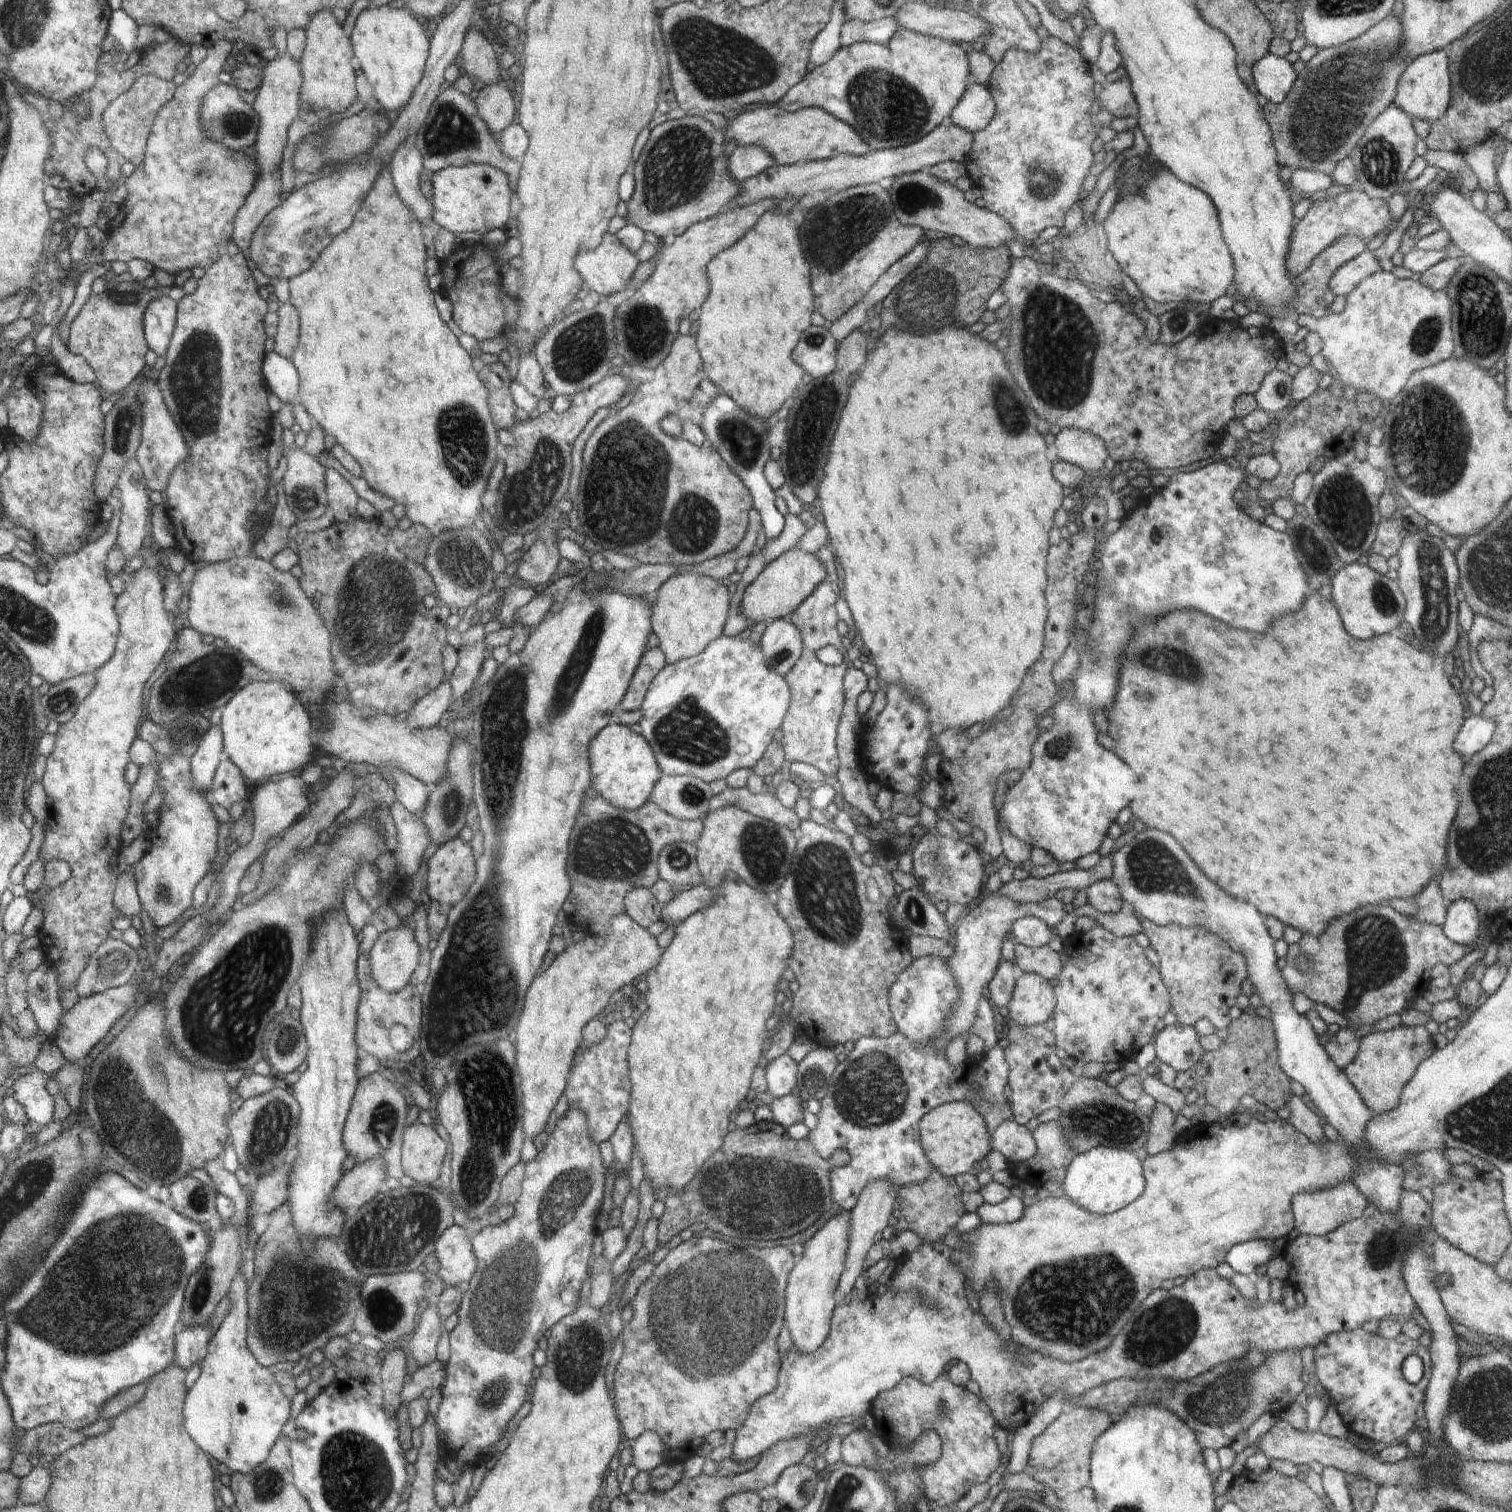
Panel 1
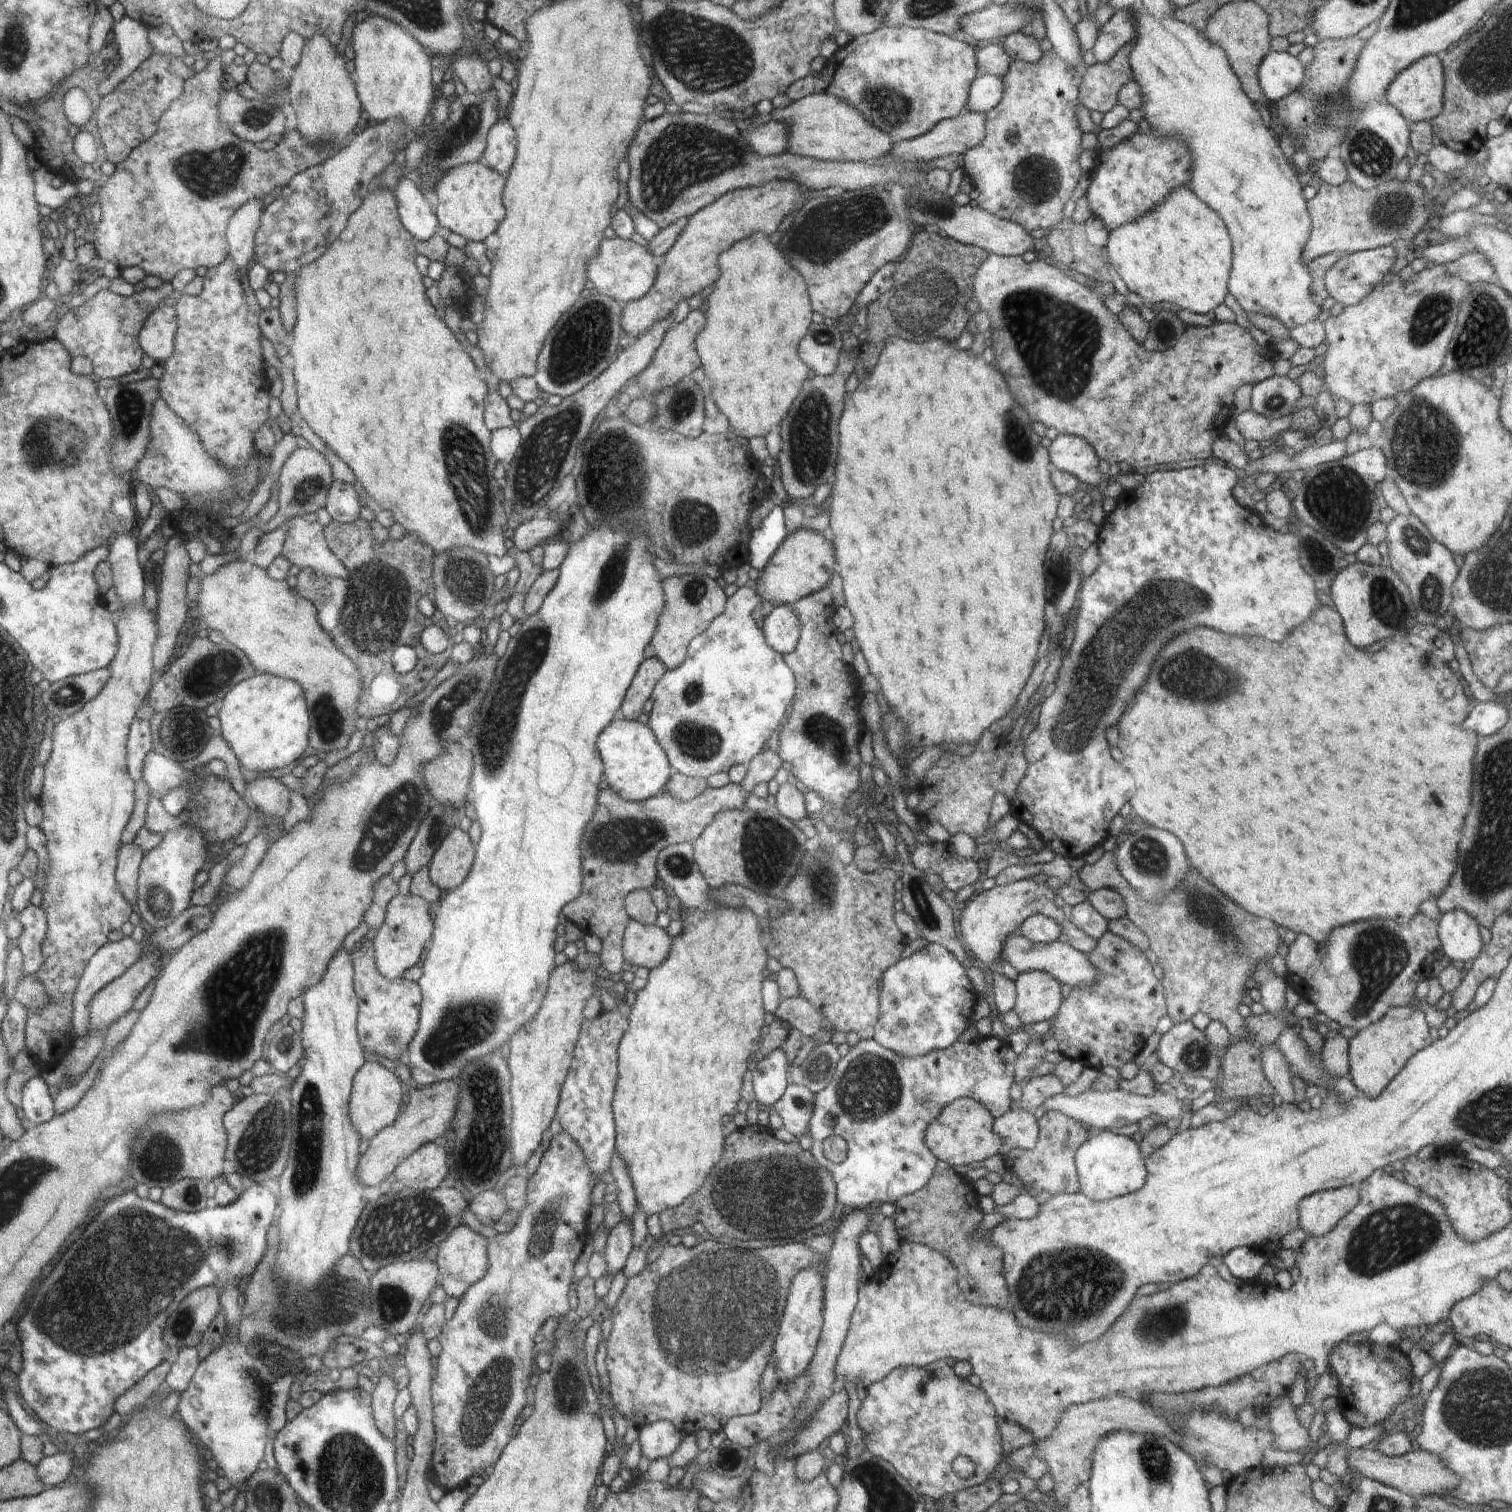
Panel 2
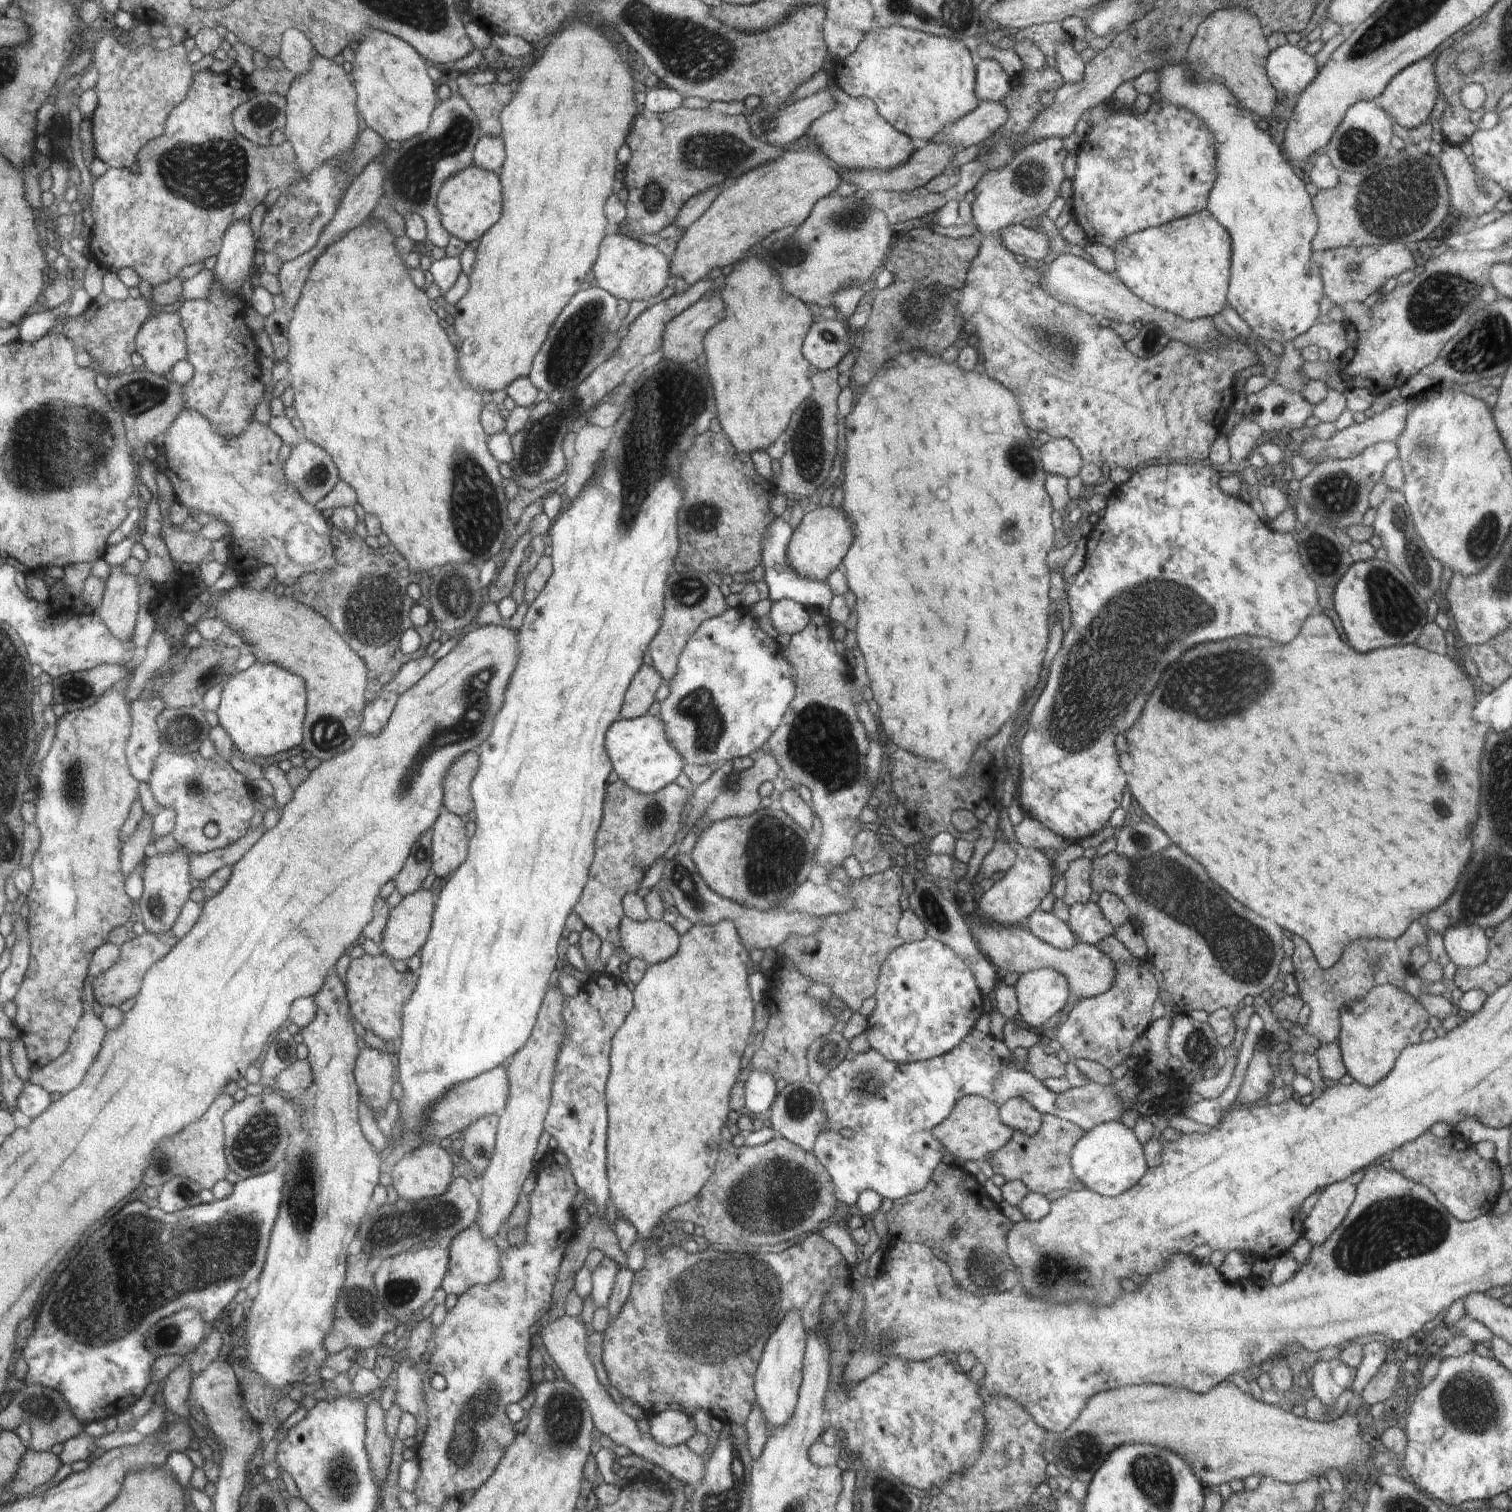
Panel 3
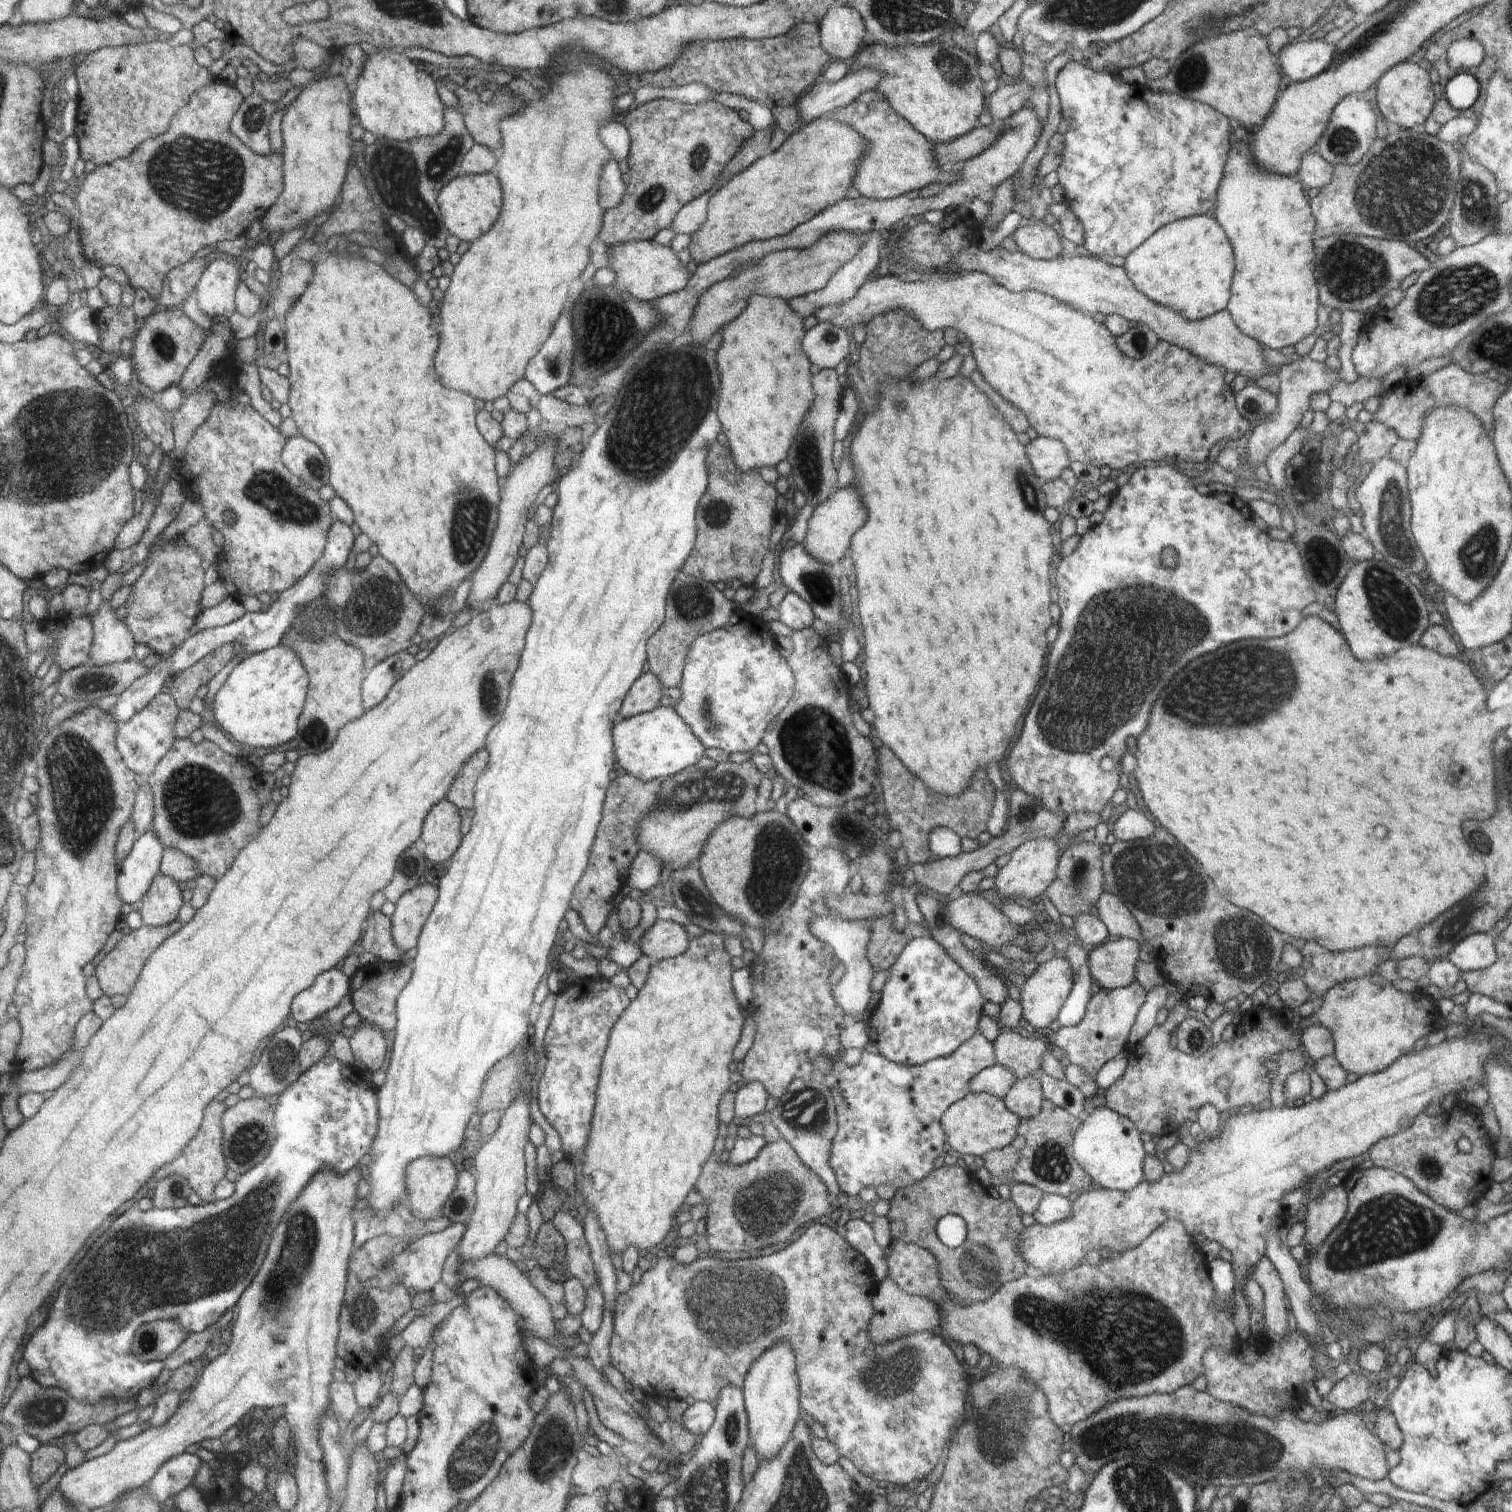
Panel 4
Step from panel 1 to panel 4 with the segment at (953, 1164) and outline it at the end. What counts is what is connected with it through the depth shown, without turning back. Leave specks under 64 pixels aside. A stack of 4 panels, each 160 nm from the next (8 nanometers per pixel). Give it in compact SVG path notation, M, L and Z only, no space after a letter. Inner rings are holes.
M968 1093L946 1110L941 1125L948 1138L947 1150L958 1156L982 1156L993 1150L1004 1149L1017 1137L1021 1120L1010 1110L1003 1099L990 1093Z

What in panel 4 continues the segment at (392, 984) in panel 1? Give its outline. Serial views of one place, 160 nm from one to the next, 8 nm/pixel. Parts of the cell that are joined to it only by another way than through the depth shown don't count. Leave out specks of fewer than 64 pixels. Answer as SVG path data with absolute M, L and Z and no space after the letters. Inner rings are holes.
M426 882L416 885L398 899L391 916L391 933L402 953L413 953L422 927L429 920L432 906L437 902L437 896L436 888Z

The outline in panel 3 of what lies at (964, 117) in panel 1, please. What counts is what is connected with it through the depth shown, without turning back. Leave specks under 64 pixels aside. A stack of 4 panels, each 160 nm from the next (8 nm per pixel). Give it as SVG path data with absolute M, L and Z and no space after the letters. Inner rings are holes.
M982 59L976 68L975 93L980 100L1001 103L1013 80L994 59Z

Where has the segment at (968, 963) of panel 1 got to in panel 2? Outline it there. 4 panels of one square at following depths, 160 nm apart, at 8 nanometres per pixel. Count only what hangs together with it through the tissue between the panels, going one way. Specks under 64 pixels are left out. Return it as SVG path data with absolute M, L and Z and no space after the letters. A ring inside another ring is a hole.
M1021 879L1007 885L995 885L991 890L979 889L962 905L960 914L960 932L968 947L968 952L975 958L981 968L995 969L997 961L1002 957L1002 944L1010 934L1014 934L1022 920L1028 920L1035 914L1053 918L1063 930L1063 939L1070 943L1081 953L1087 953L1095 947L1096 941L1076 928L1068 917L1059 914L1058 907L1054 904L1056 892L1046 883L1036 883L1030 879Z

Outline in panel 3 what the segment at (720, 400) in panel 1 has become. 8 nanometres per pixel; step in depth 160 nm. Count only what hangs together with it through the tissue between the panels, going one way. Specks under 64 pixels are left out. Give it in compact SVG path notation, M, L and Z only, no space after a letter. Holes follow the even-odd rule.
M780 516L769 526L769 532L765 534L762 568L764 568L764 582L770 592L772 602L780 599L792 599L802 603L804 606L814 608L818 611L828 613L829 604L832 600L832 592L826 581L811 581L798 576L790 568L787 561L787 546L791 539L793 530L786 525L783 516Z

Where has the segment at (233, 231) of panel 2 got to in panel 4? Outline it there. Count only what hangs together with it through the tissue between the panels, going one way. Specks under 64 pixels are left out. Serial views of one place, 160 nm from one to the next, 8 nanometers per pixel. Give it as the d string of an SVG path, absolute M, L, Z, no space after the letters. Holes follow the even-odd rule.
M216 258L202 271L194 286L197 303L212 318L220 315L229 317L235 310L235 292L243 279L244 262L240 265L231 258Z

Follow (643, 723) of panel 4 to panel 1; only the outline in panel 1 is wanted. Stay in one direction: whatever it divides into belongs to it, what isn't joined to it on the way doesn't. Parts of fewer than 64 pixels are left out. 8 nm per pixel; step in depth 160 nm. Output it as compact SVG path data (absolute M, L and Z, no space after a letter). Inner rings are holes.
M620 722L608 724L591 740L589 761L594 776L594 788L607 803L619 809L633 811L648 802L654 785L661 778L661 767L652 747Z

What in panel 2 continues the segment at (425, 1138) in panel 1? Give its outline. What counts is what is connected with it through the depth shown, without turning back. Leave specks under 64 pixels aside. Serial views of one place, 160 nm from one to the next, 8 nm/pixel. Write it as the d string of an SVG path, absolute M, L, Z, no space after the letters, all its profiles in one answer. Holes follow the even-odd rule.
M434 1141L426 1143L406 1157L393 1173L404 1188L420 1192L437 1189L446 1176L446 1152Z

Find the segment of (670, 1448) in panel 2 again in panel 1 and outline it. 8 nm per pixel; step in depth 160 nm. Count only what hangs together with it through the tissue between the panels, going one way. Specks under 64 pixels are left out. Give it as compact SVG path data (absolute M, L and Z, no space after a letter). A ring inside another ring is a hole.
M655 1432L642 1433L631 1442L631 1449L631 1464L634 1464L639 1471L650 1472L666 1461L665 1444Z

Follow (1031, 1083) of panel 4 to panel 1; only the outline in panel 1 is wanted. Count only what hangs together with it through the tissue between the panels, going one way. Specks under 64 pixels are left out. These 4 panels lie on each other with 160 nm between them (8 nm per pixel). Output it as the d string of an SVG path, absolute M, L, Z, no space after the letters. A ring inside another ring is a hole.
M1004 1121L998 1126L993 1134L993 1145L1007 1162L1017 1162L1020 1169L1023 1169L1025 1162L1028 1162L1036 1152L1036 1139L1033 1134L1025 1127L1013 1121Z

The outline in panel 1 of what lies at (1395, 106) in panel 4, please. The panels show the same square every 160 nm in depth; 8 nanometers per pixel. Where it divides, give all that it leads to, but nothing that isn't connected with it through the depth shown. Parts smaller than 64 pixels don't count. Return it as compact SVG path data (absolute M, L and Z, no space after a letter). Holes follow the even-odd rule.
M1443 50L1418 55L1402 72L1397 86L1394 105L1404 110L1411 118L1425 121L1437 121L1442 118L1451 101L1451 76L1449 73L1449 56Z

